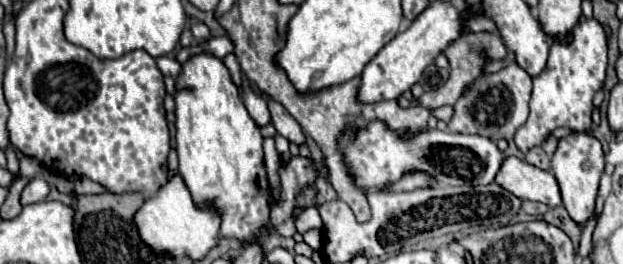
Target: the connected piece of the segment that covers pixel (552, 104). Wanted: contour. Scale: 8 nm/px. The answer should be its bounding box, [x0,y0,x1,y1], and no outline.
[516,19,606,151]

